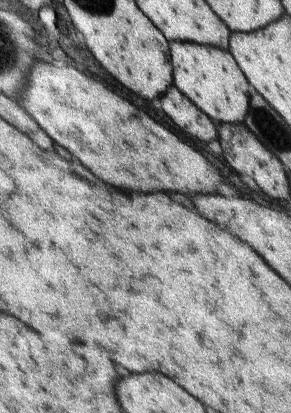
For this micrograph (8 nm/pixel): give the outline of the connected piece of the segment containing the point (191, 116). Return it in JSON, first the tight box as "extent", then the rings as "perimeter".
{"extent":[162,86,218,144],"perimeter":[[[172,86],[162,98],[162,108],[170,122],[182,134],[208,144],[218,139],[218,124],[214,123],[204,112],[201,112],[186,96]]]}

